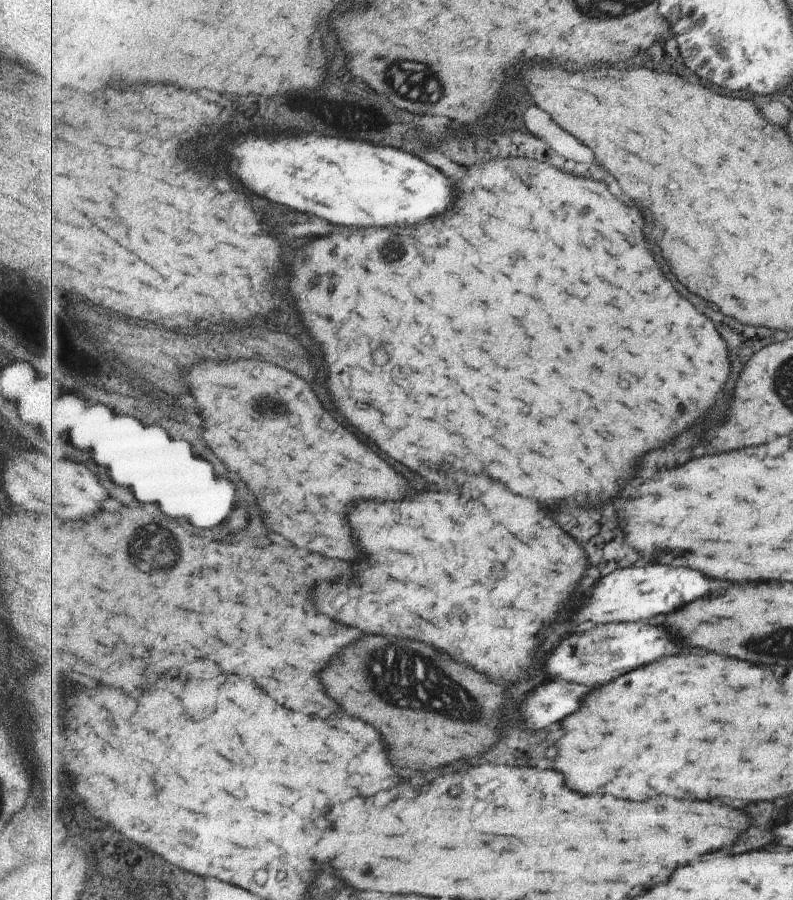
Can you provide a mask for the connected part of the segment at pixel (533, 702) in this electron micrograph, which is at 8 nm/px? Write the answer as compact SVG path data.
M549 682L537 686L531 694L523 700L518 712L523 718L523 726L527 730L541 730L549 728L551 724L563 720L565 716L573 714L581 704L581 700L589 694L591 688L569 684L569 682Z

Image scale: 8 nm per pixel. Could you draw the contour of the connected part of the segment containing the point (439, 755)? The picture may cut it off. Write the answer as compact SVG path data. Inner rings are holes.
M365 636L361 638L361 642L357 640L349 648L333 656L331 664L319 672L319 678L327 694L331 696L333 692L333 698L347 710L347 714L363 718L365 722L373 724L381 732L383 742L389 744L391 762L403 768L415 768L415 770L429 768L431 770L441 764L451 764L455 760L489 750L501 736L499 732L501 714L503 714L501 706L507 702L505 688L491 684L485 674L479 674L471 666L459 664L449 654L433 646L421 644L417 640Z

